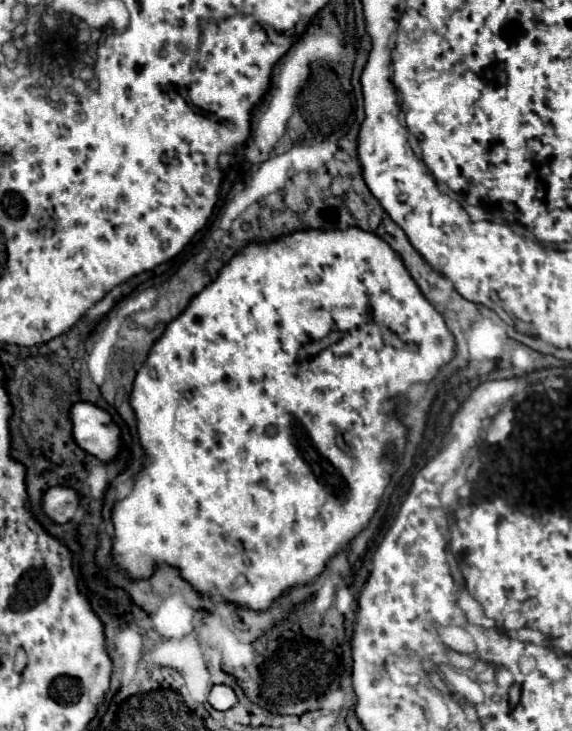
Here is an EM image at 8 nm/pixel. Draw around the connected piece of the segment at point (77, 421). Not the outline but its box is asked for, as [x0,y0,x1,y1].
[71,401,123,461]

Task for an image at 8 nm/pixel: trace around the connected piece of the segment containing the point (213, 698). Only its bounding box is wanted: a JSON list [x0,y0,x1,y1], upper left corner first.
[209,685,237,711]

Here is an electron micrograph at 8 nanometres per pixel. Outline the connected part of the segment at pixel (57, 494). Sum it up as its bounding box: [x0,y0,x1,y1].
[43,487,81,523]

